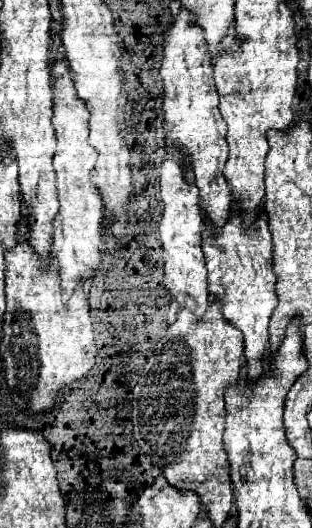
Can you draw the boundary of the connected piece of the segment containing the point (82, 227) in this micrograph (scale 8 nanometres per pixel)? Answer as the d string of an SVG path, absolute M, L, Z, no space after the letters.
M61 56L55 64L53 64L53 76L57 78L53 84L53 96L55 96L55 106L53 106L53 126L55 126L55 136L57 136L57 152L53 158L53 168L57 172L57 200L59 200L59 214L53 222L55 226L55 234L53 234L53 256L59 262L59 274L61 274L61 288L65 294L65 302L71 298L73 290L81 284L87 282L89 278L93 278L97 274L97 270L101 268L101 222L103 222L103 204L101 204L101 196L97 194L93 182L91 182L91 172L97 160L97 152L89 146L87 142L87 122L89 122L89 110L85 108L85 104L77 98L75 94L75 86L73 86L73 78L71 78L71 70L67 60Z

